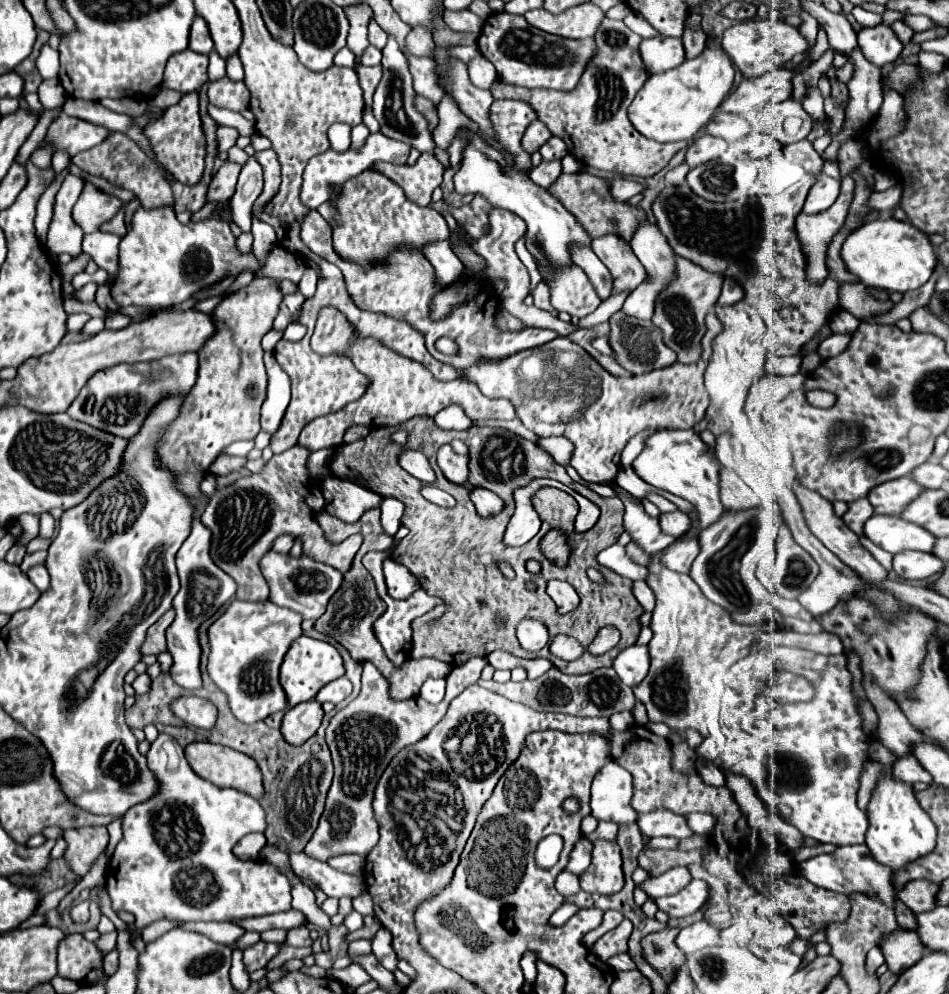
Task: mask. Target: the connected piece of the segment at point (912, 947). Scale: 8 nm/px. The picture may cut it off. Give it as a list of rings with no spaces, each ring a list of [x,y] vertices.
[[[897,928],[889,934],[885,934],[879,940],[879,948],[883,950],[889,970],[895,974],[901,974],[903,970],[907,970],[917,960],[921,960],[925,954],[923,944],[919,944],[917,932],[905,930],[905,928]]]

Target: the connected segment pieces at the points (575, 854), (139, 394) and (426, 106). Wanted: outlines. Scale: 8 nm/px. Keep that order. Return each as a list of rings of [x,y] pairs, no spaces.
[[[583,838],[577,844],[577,848],[573,848],[573,852],[571,852],[571,860],[567,864],[567,872],[575,874],[575,876],[581,876],[591,864],[591,850],[593,850],[593,844],[587,838]]]
[[[187,352],[185,356],[165,356],[163,360],[153,360],[147,364],[117,364],[105,370],[99,370],[97,374],[93,374],[87,384],[81,388],[79,396],[71,402],[69,406],[69,416],[73,420],[85,422],[97,430],[109,432],[113,436],[121,436],[121,438],[131,438],[133,432],[139,430],[139,424],[143,424],[147,412],[159,402],[163,400],[163,396],[169,396],[171,392],[181,392],[187,394],[189,388],[195,384],[197,378],[197,354]]]
[[[417,96],[417,108],[421,110],[421,112],[425,112],[425,116],[431,120],[431,128],[435,128],[435,110],[433,110],[433,104],[427,100],[427,98],[423,98],[423,96]]]

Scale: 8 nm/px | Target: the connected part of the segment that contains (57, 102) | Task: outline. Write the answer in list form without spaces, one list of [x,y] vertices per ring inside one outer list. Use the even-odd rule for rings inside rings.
[[[57,78],[53,80],[43,80],[41,86],[39,86],[39,100],[41,104],[45,106],[45,110],[51,110],[51,108],[57,108],[57,106],[63,106],[67,94],[61,86],[61,82]]]

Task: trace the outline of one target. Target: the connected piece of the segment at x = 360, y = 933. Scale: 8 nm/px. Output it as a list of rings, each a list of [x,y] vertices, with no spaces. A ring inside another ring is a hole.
[[[375,915],[365,916],[364,922],[365,924],[363,928],[355,932],[351,932],[346,936],[347,943],[350,943],[360,938],[366,938],[371,940],[375,936],[377,930],[381,928],[381,924]]]

